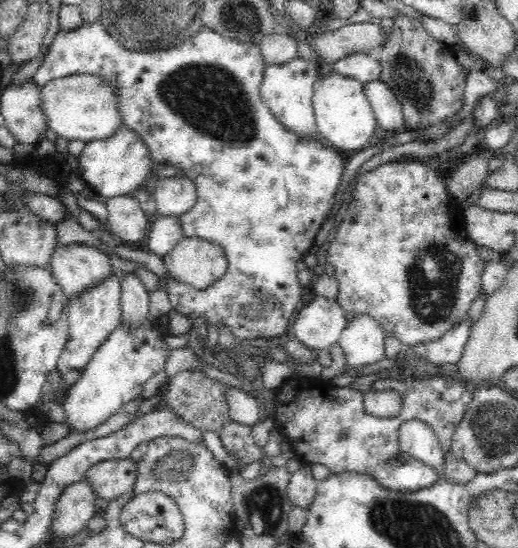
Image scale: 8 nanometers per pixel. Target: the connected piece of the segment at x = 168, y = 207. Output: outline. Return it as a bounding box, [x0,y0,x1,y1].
[152,175,198,216]

